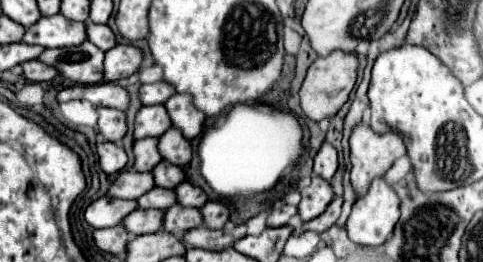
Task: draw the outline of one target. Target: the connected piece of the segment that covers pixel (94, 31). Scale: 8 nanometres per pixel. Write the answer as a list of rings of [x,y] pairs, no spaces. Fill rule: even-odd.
[[[88,21],[86,23],[86,35],[88,35],[88,41],[94,43],[102,51],[108,51],[116,45],[116,37],[108,25],[96,25],[96,23]]]

